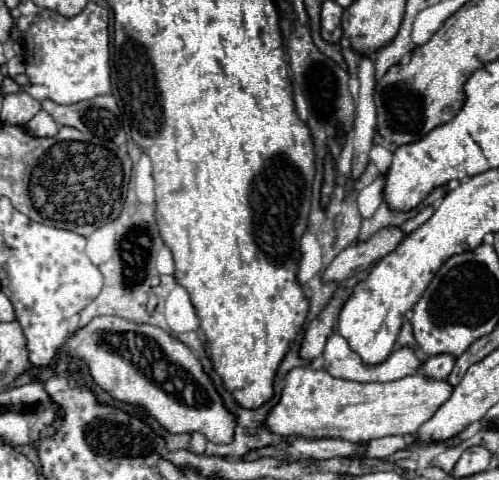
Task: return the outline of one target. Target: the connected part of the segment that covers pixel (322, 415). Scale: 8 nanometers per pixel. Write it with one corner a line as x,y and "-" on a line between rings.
298,366
286,374
280,402
268,412
264,424
276,436
340,438
356,444
392,434
416,434
450,394
452,386
446,380
422,378
418,372
394,382
360,384
338,380
326,370

